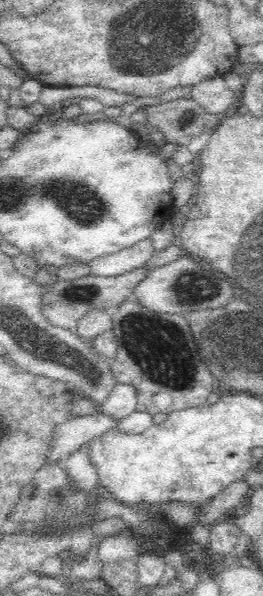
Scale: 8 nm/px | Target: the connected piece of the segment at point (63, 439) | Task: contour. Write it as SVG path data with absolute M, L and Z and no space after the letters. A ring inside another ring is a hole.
M100 411L94 415L74 417L74 419L58 423L50 433L48 453L44 455L46 465L64 463L68 457L72 457L72 453L84 449L88 445L88 441L92 441L94 437L102 435L104 431L108 431L112 427L118 427L118 423L114 419L102 415Z

